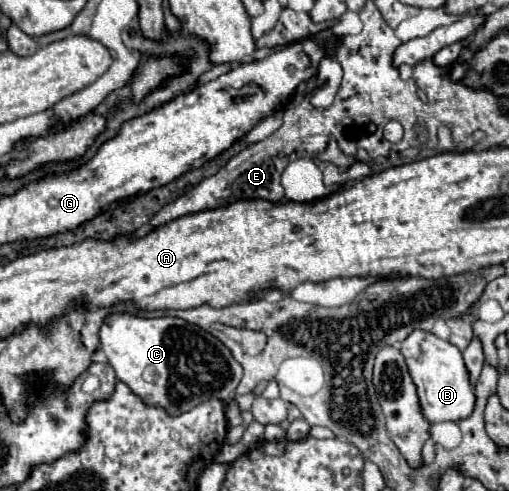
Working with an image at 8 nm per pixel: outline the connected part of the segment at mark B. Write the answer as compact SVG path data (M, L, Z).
M415 329L409 333L409 337L405 341L399 343L399 351L405 355L409 373L413 377L413 383L417 385L421 409L431 423L461 421L473 413L475 389L471 385L469 371L465 367L463 355L455 345L435 337L429 331Z

